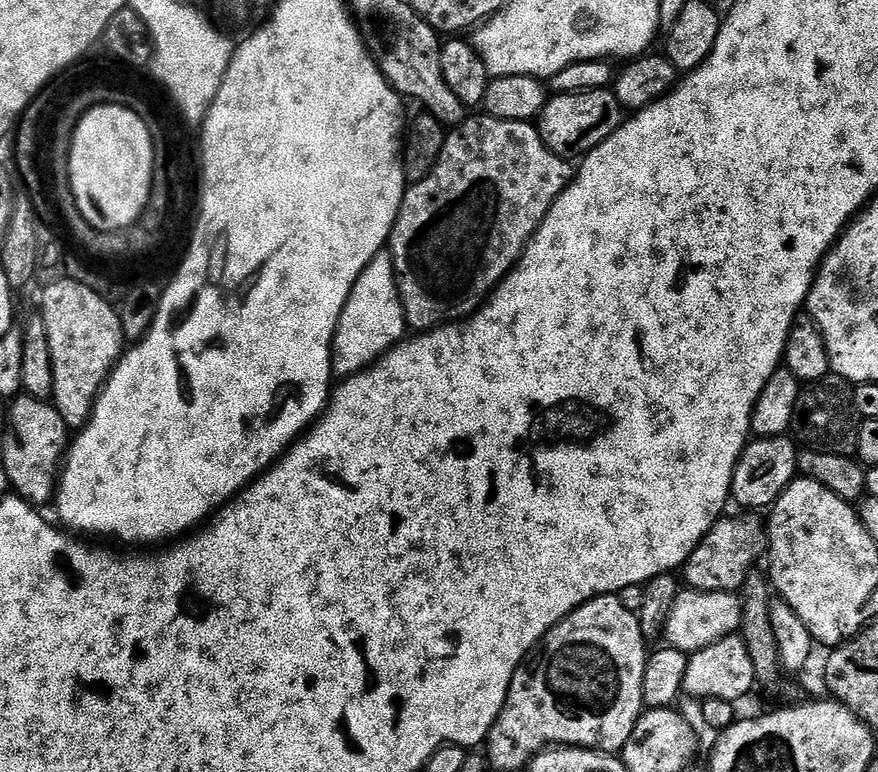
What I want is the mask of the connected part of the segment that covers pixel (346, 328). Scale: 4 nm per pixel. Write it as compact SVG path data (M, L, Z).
M385 250L373 258L366 270L362 270L358 282L354 282L354 290L350 290L350 298L342 310L332 343L335 375L340 378L356 377L372 368L405 339L404 332L406 321L396 285L394 262L391 251Z

